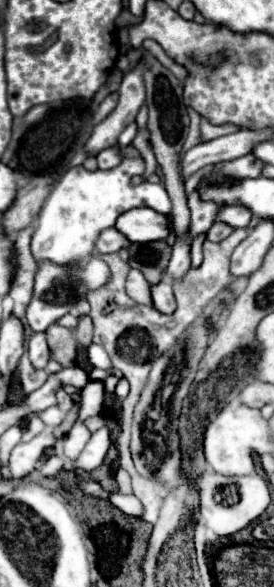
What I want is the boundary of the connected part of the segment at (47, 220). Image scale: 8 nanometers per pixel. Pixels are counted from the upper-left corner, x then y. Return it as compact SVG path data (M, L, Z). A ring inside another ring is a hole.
M142 156L124 158L120 166L112 170L88 172L82 166L70 168L52 188L40 210L38 228L30 244L36 264L40 266L42 262L52 262L56 266L76 266L76 262L84 260L94 252L94 242L98 234L106 228L112 228L116 218L126 210L146 206L160 214L169 215L172 202L162 184L142 182L138 186L132 186L132 176L144 174L144 170L146 162Z

